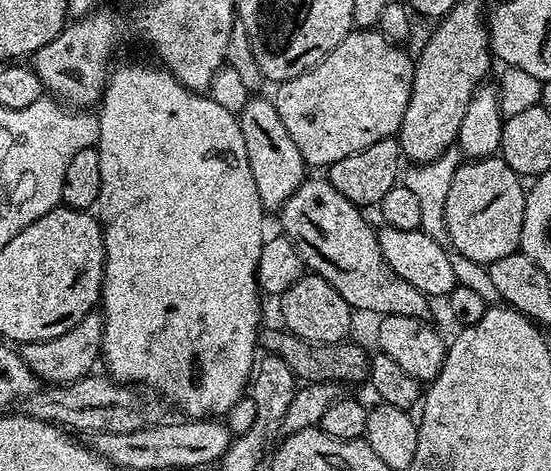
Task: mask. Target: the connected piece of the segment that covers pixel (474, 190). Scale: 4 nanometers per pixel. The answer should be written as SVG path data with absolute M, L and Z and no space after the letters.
M497 155L465 160L458 171L454 171L450 192L446 195L446 227L451 248L485 267L492 261L517 252L522 239L525 196L525 182L505 163L503 157Z

